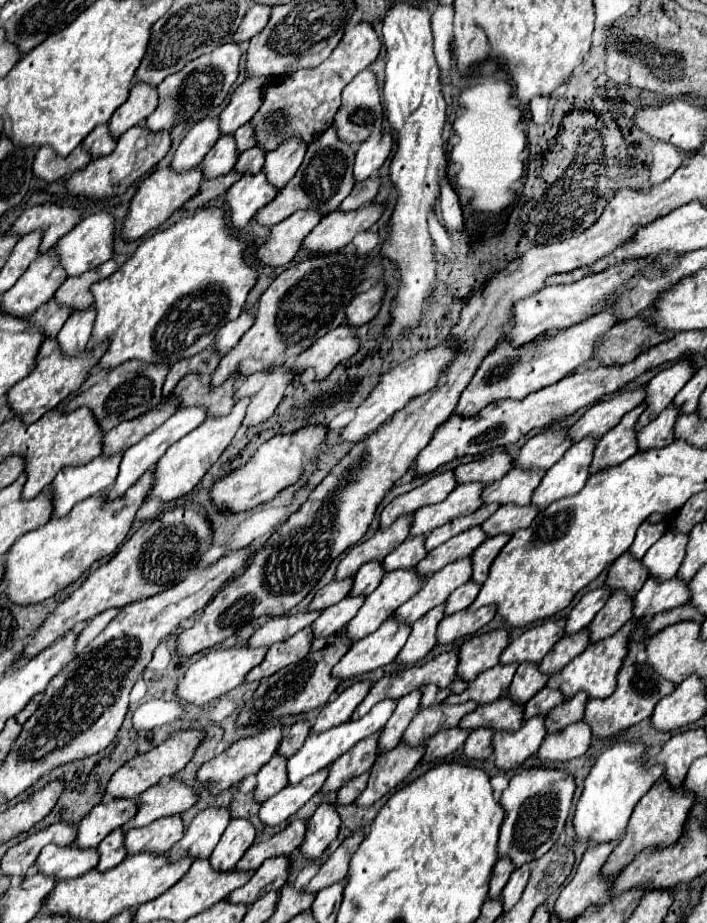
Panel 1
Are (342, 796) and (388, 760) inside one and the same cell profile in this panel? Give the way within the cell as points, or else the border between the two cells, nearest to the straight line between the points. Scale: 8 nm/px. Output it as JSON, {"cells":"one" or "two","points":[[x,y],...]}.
{"cells":"two","points":[[355,803],[357,797],[365,790],[365,787],[367,786],[370,771]]}

